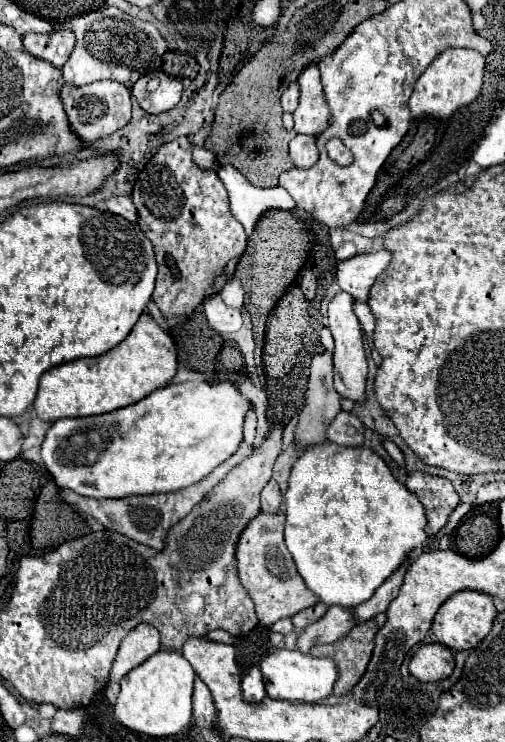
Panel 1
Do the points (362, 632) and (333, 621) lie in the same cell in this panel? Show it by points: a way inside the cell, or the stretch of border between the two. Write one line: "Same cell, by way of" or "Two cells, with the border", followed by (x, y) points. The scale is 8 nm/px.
Two cells, with the border (309, 653), (310, 648), (316, 644), (332, 644), (332, 642), (337, 642), (340, 638), (344, 638), (356, 626), (357, 621)

